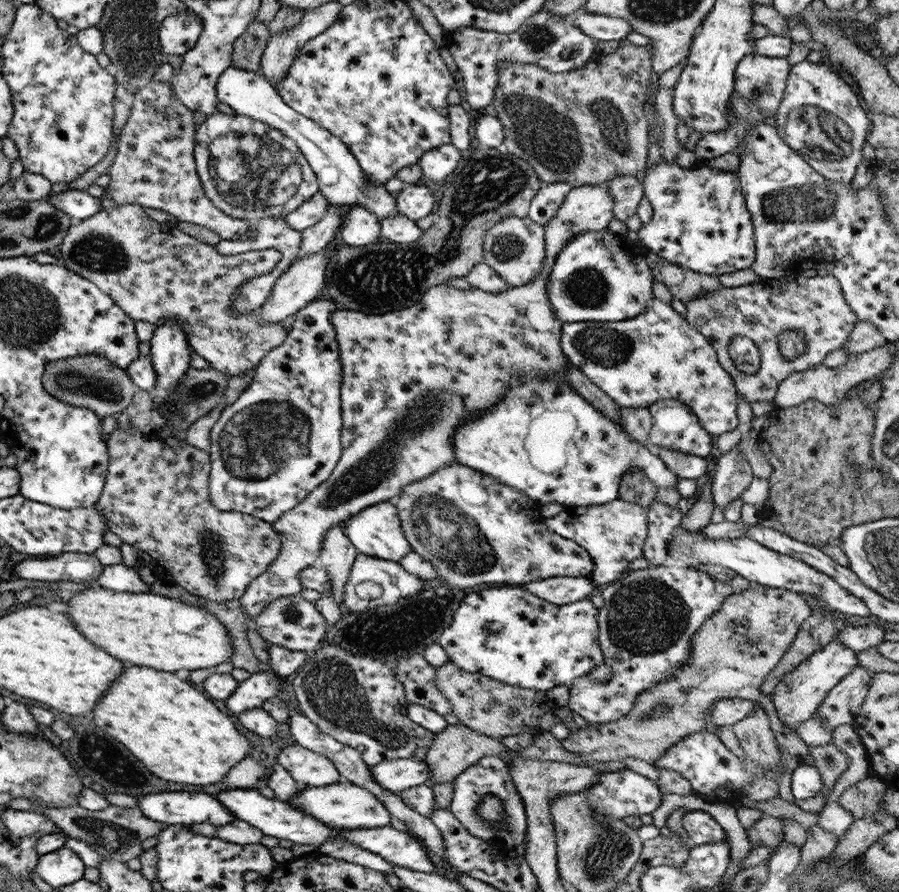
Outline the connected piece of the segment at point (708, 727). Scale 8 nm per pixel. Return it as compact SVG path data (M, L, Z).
M751 583L749 589L731 593L721 602L721 607L705 620L691 640L689 640L689 659L677 667L674 674L652 684L648 690L644 690L630 707L630 711L621 718L611 723L593 725L587 724L584 729L579 728L575 734L569 734L566 738L559 738L559 742L567 752L575 752L581 762L609 762L625 756L639 758L649 764L654 764L666 748L675 741L683 740L685 736L691 736L693 732L709 732L718 736L719 725L711 724L709 719L710 706L719 699L740 698L745 700L755 699L764 702L766 697L758 689L759 684L769 674L769 671L787 652L791 642L801 626L812 614L805 600L797 593L784 589L777 589Z

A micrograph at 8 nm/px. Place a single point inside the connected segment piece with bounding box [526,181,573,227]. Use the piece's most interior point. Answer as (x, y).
(542, 207)

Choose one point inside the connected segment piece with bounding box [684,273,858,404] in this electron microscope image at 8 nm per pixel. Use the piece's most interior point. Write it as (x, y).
(721, 315)

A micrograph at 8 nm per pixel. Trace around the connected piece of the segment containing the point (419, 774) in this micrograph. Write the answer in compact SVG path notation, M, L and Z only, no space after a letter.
M412 757L382 760L368 770L374 782L397 796L401 790L427 784L430 777L424 760L415 761Z

